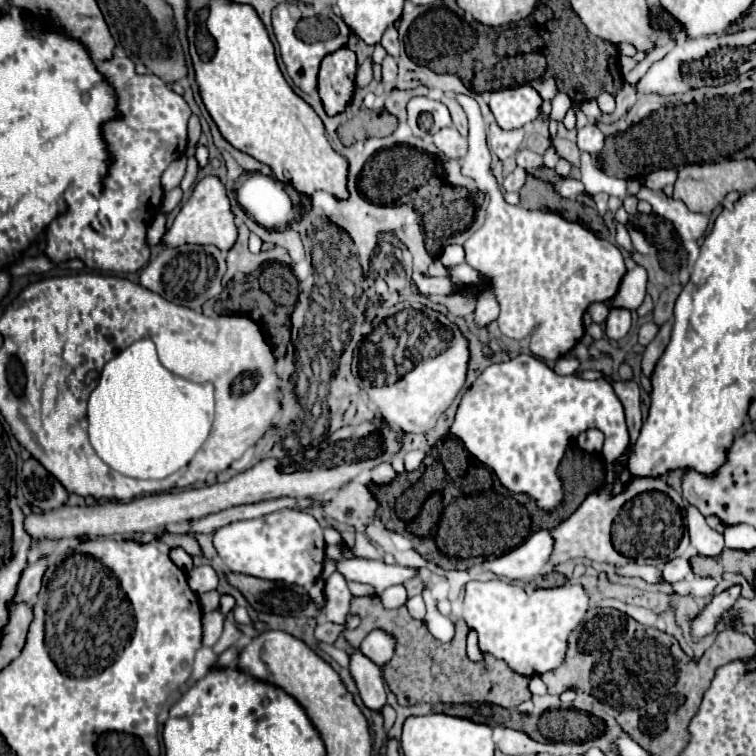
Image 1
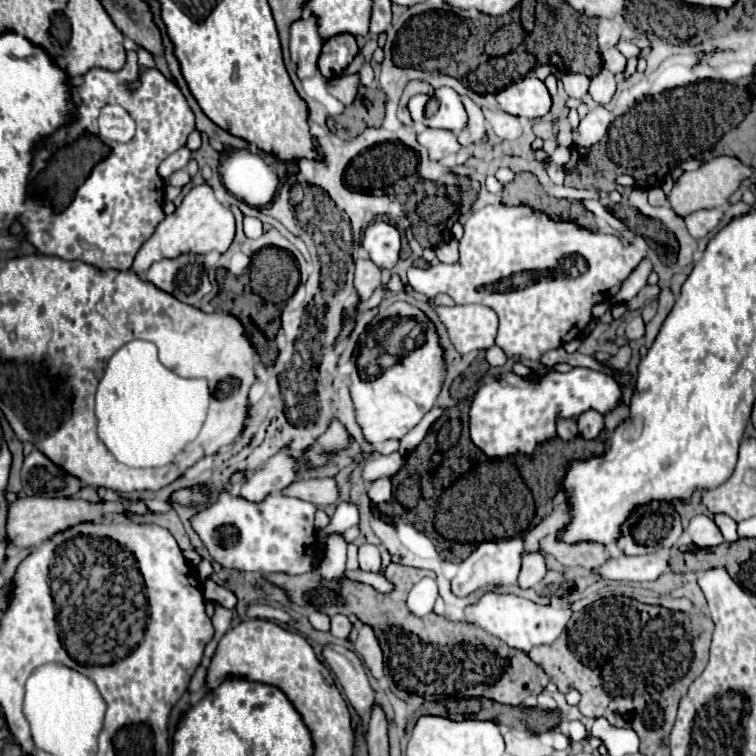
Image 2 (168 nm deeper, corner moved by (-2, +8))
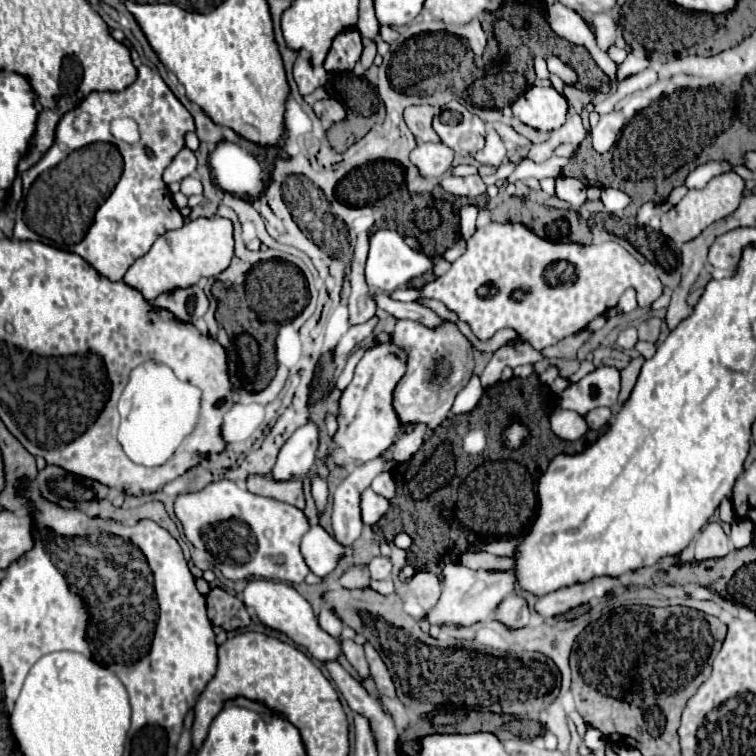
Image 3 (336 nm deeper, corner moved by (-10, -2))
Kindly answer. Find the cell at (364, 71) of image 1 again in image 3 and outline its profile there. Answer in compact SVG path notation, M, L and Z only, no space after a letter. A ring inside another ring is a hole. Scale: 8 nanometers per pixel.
M332 97L316 101L314 103L314 111L326 125L338 123L338 121L342 121L346 117L346 107L338 99L332 99Z

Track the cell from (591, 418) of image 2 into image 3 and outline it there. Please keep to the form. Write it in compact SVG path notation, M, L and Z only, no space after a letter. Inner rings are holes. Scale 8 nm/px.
M598 407L586 415L586 423L592 431L598 431L602 425L606 425L612 419L612 411L608 407Z

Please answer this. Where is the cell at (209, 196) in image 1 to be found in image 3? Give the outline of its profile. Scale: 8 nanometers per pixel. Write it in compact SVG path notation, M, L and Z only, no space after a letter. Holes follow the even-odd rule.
M198 217L194 221L186 221L180 229L160 235L156 239L156 243L150 247L150 251L142 259L134 261L134 265L130 267L130 271L124 277L124 283L138 289L144 295L144 299L152 301L162 291L174 291L174 287L190 287L190 283L198 283L200 277L218 275L230 265L230 261L234 257L234 235L232 235L232 231L234 231L232 221L224 219L224 217Z

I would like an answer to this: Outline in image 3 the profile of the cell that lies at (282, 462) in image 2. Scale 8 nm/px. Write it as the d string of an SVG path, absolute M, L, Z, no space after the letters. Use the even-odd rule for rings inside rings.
M314 423L300 427L280 449L278 461L270 473L274 481L302 479L314 465L320 429Z

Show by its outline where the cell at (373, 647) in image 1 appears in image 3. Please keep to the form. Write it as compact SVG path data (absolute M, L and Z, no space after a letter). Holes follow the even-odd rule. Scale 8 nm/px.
M364 643L364 651L366 651L366 661L368 661L368 665L370 665L370 675L374 677L380 695L396 697L396 689L394 689L392 677L390 677L388 669L386 669L382 657L378 655L378 651L376 651L370 643Z

